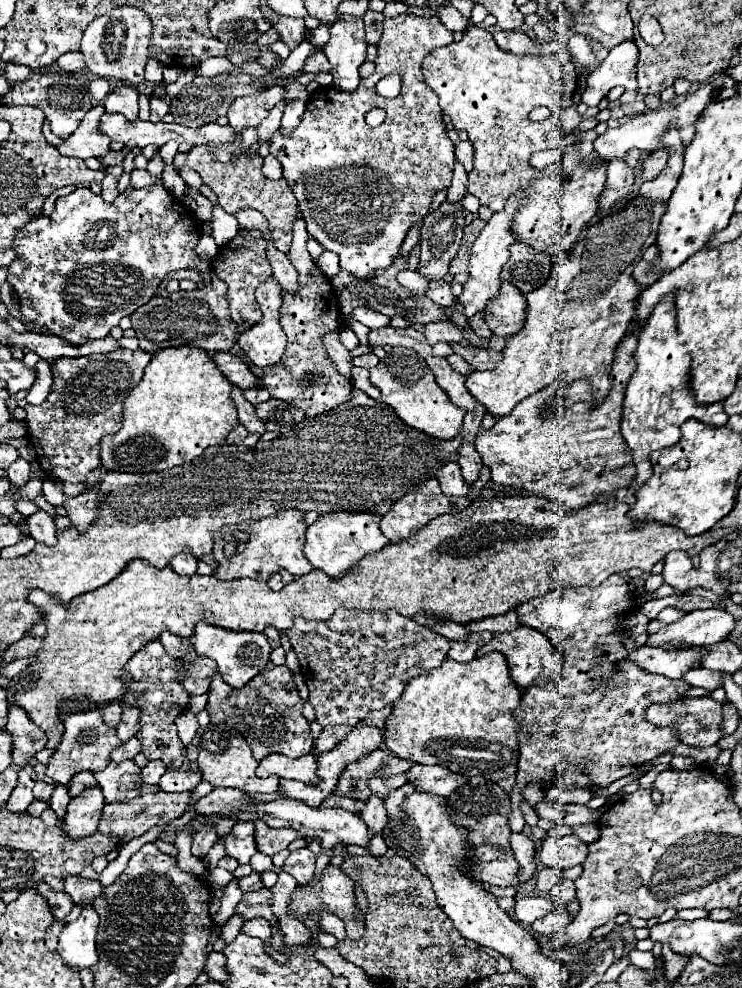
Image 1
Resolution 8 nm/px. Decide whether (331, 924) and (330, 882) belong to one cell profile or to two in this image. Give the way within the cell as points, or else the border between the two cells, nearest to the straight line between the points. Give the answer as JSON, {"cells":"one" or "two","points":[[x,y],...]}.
{"cells":"two","points":[[319,920],[321,910],[328,908],[346,924],[347,938]]}

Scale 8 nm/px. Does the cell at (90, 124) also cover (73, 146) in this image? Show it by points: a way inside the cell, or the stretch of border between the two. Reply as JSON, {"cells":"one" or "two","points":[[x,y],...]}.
{"cells":"one","points":[[84,136]]}

